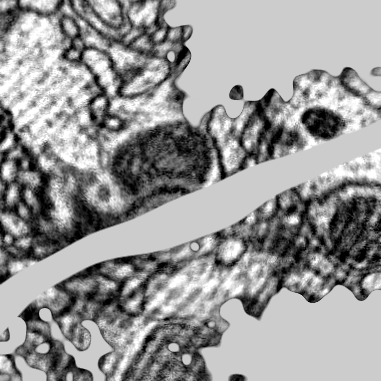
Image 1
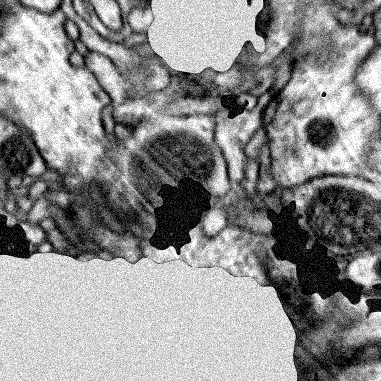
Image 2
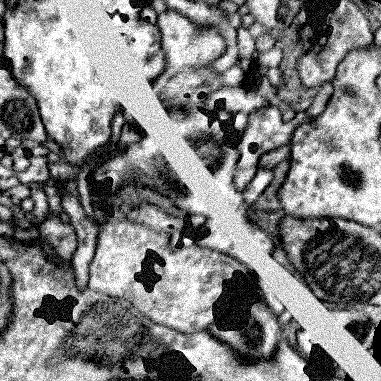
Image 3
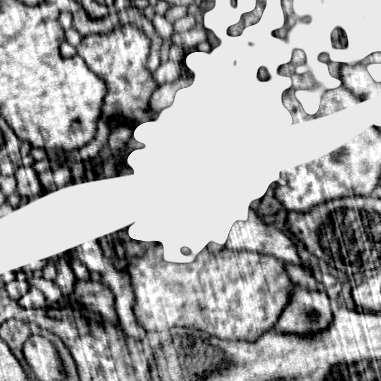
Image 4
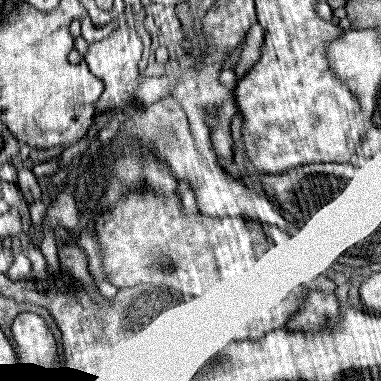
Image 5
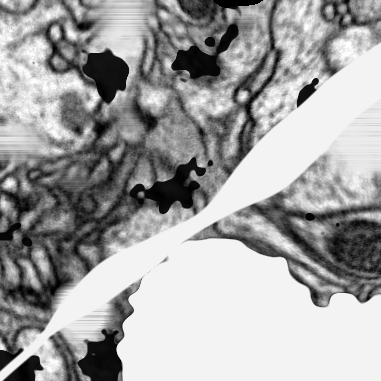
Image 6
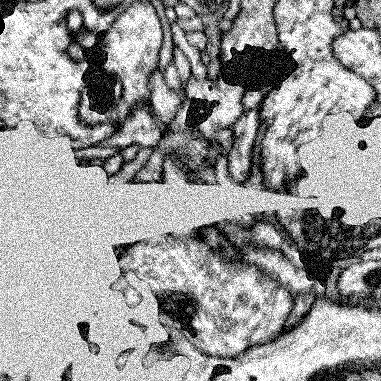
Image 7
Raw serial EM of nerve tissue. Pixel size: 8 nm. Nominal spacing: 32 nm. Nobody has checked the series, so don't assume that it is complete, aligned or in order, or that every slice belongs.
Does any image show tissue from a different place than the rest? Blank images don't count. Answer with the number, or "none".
none

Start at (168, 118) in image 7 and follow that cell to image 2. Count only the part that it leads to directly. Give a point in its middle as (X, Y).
(206, 105)

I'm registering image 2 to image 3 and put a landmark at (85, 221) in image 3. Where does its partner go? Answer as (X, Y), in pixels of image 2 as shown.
(118, 241)

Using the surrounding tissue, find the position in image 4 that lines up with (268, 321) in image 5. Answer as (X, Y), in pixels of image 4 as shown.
(261, 320)

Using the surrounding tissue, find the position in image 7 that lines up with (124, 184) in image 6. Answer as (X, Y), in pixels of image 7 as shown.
(134, 175)

